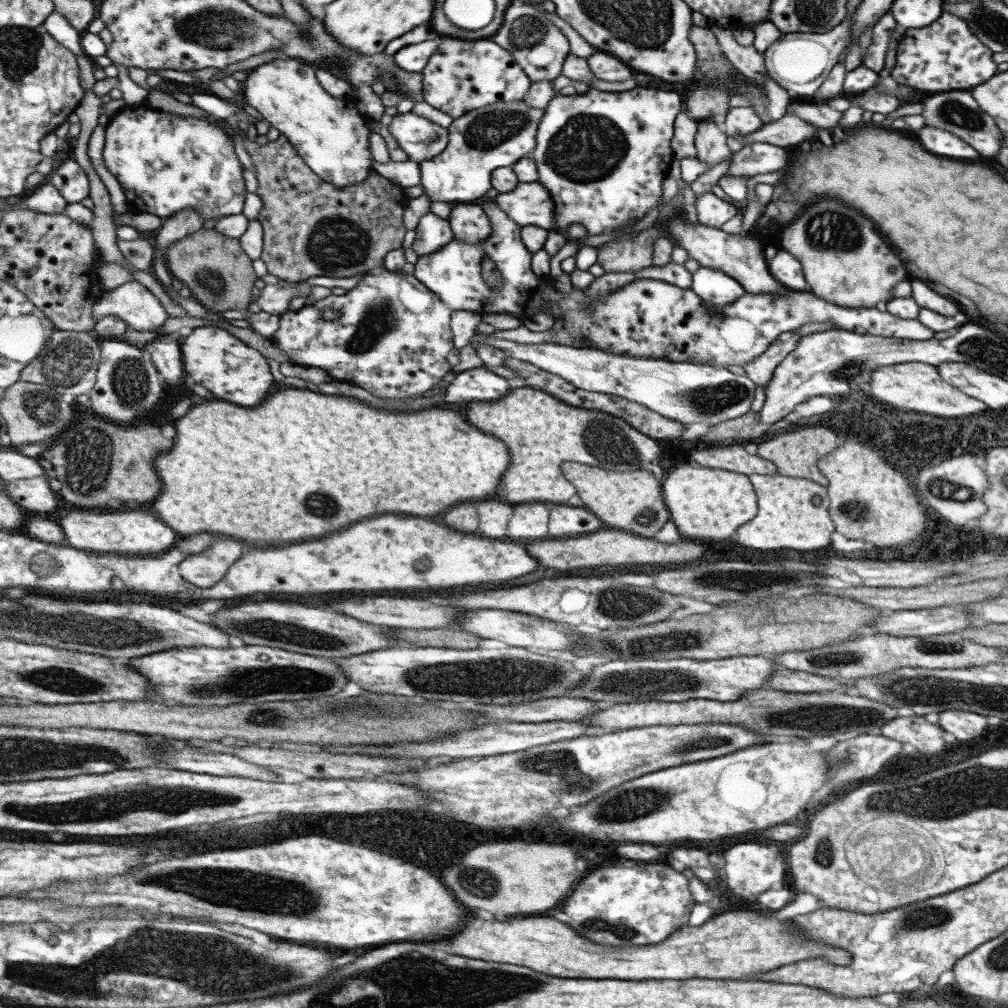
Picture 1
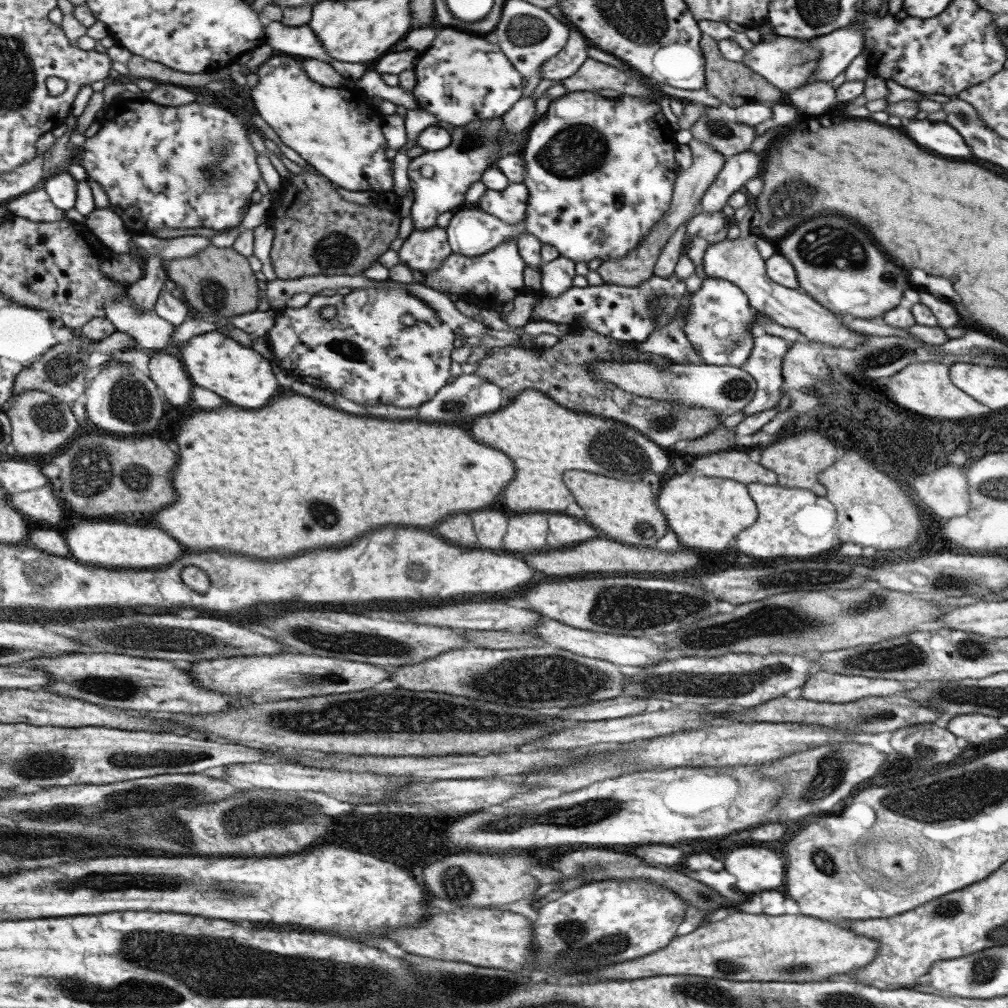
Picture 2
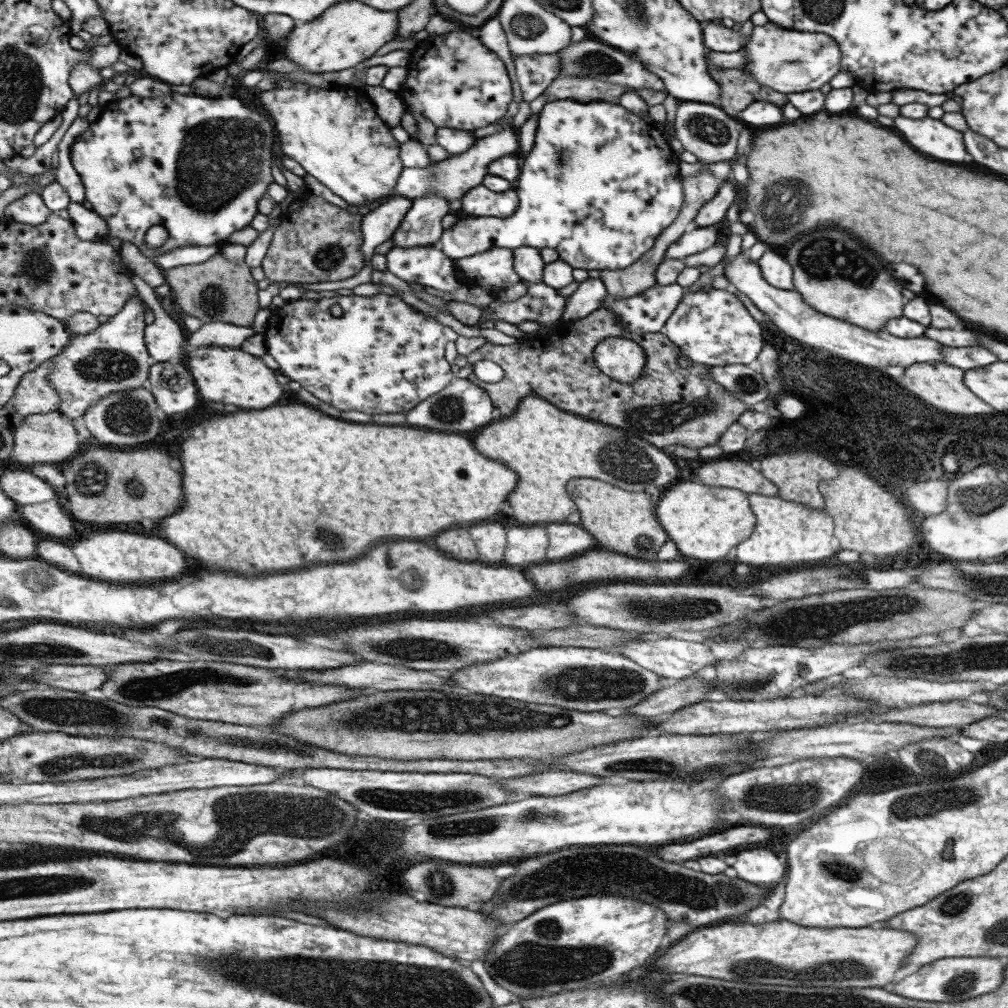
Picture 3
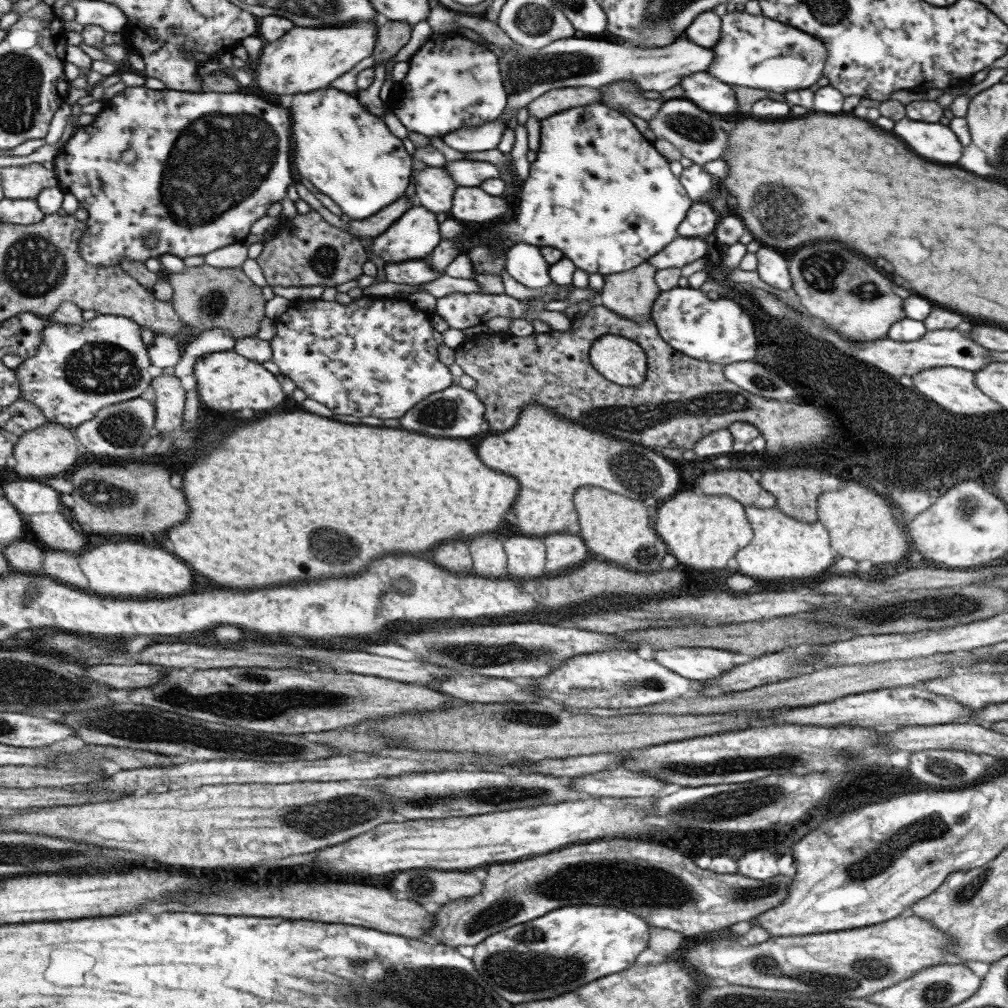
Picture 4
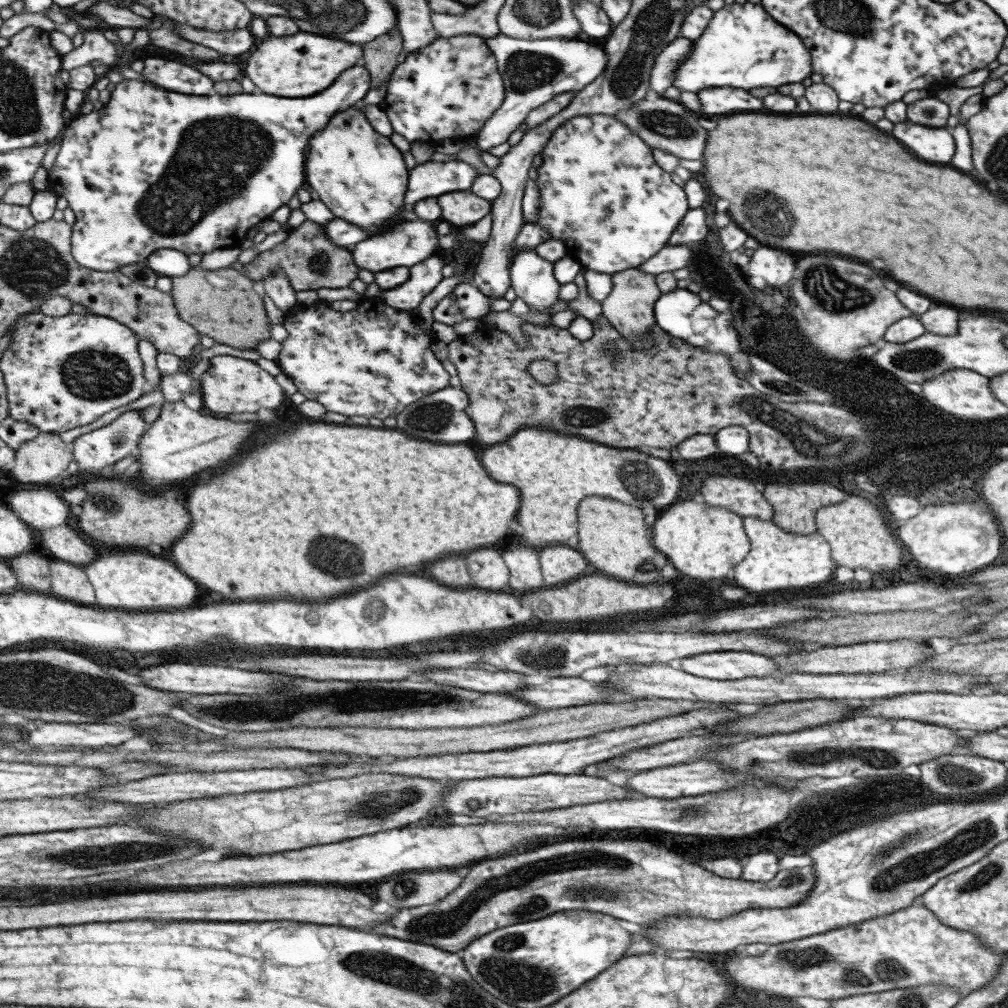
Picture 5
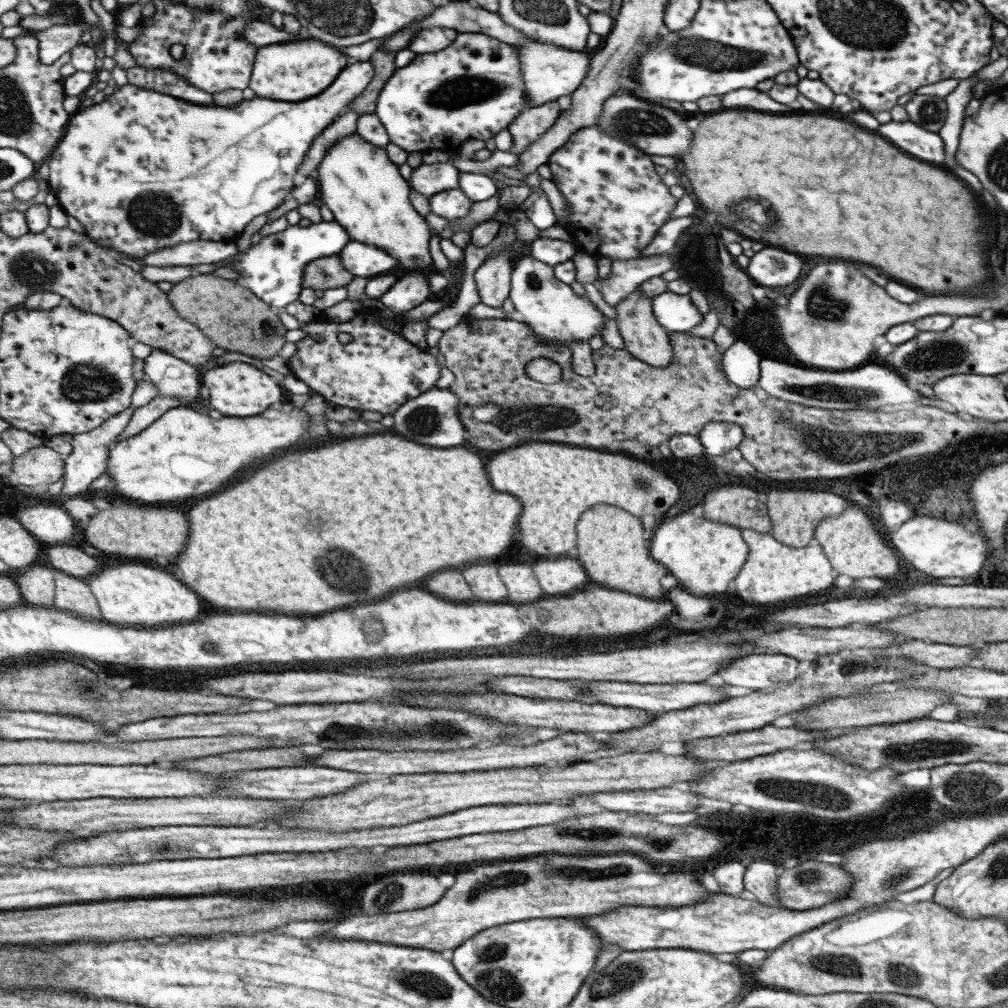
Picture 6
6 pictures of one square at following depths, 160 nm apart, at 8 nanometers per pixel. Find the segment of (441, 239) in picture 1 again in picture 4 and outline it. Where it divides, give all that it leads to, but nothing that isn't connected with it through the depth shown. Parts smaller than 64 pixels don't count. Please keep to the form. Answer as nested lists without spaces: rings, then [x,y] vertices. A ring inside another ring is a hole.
[[[429,258],[395,261],[384,264],[385,278],[395,284],[419,286],[435,280],[440,274],[432,269]]]

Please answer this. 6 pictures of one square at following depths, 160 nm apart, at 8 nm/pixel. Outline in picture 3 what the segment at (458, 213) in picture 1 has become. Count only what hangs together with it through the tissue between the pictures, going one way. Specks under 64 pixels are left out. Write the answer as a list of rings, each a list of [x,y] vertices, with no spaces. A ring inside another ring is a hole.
[[[573,99],[553,100],[546,102],[537,115],[537,124],[534,132],[534,141],[531,150],[527,156],[523,158],[523,164],[513,188],[517,189],[521,194],[518,197],[517,208],[511,213],[511,216],[497,218],[494,216],[478,216],[467,217],[459,216],[453,226],[442,229],[442,233],[438,238],[437,246],[443,251],[445,256],[451,257],[452,260],[462,259],[466,256],[489,250],[491,248],[515,249],[519,247],[552,248],[557,251],[558,258],[563,260],[574,269],[583,270],[622,270],[635,260],[649,248],[652,247],[654,240],[660,235],[660,232],[671,224],[671,221],[677,216],[679,207],[681,206],[682,184],[681,176],[678,169],[679,159],[673,154],[669,143],[665,141],[663,132],[657,130],[655,125],[641,120],[639,116],[635,116],[621,107],[619,104],[611,104],[603,101],[588,101],[580,103]]]

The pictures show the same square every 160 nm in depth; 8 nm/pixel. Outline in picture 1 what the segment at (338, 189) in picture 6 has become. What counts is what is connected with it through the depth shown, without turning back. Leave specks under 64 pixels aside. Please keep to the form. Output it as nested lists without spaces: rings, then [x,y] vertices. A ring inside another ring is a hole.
[[[276,58],[247,72],[243,95],[249,106],[292,142],[323,180],[337,188],[361,183],[374,166],[367,150],[369,130],[354,101],[327,94],[327,89],[318,81],[317,72],[303,61]]]

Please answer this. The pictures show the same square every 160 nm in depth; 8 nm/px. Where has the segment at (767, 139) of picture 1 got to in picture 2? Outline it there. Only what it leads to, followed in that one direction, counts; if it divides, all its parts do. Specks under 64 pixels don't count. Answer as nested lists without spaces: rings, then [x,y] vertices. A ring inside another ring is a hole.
[[[705,107],[689,130],[693,139],[713,146],[724,156],[724,160],[734,154],[747,151],[751,142],[757,138],[753,127],[737,124],[735,121],[715,120],[705,112]]]

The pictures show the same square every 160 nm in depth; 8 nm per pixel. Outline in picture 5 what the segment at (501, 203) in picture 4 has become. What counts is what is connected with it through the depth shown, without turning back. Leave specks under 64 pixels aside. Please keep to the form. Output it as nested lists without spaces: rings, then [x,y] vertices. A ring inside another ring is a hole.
[[[453,191],[437,197],[441,207],[440,219],[446,220],[451,227],[463,227],[477,222],[482,216],[490,212],[490,201],[475,196],[469,191]]]

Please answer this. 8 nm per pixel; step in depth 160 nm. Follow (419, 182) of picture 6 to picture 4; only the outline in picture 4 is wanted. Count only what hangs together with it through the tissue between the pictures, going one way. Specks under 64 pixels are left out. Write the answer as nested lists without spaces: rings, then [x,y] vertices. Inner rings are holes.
[[[459,159],[444,165],[458,187],[479,187],[488,178],[499,178],[499,169],[491,162]],[[400,196],[389,207],[385,207],[375,215],[368,216],[366,219],[349,221],[349,233],[359,240],[359,236],[368,236],[371,239],[381,234],[394,220],[397,220],[405,209],[417,202],[415,198]]]

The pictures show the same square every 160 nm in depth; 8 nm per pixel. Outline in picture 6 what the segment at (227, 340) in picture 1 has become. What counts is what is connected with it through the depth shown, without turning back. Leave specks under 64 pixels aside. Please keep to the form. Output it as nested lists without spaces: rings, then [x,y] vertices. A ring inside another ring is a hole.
[[[226,362],[221,368],[205,368],[202,376],[203,384],[211,390],[211,406],[225,416],[257,416],[265,412],[271,404],[283,400],[283,388],[265,372],[259,368],[247,364],[247,362]],[[207,372],[207,374],[205,374]]]

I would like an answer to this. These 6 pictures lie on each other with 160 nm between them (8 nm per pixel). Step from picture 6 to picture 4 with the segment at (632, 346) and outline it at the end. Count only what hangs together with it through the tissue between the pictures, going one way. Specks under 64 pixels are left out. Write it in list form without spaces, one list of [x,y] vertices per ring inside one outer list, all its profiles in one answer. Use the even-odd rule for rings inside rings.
[[[633,267],[623,274],[602,277],[598,304],[627,320],[645,319],[650,314],[652,301],[660,293],[654,281],[654,270]]]

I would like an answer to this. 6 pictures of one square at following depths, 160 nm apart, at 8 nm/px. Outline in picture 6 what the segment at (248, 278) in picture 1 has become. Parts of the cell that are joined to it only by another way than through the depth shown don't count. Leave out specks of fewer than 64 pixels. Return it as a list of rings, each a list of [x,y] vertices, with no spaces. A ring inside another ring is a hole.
[[[194,274],[183,282],[172,283],[167,291],[167,296],[169,296],[173,308],[177,309],[177,313],[184,320],[197,325],[217,347],[227,352],[233,350],[233,352],[243,352],[243,354],[249,354],[249,356],[257,356],[261,360],[271,359],[274,356],[279,356],[281,350],[285,348],[285,344],[288,344],[285,334],[287,334],[289,328],[281,324],[278,310],[261,300],[250,288],[242,284],[239,286],[239,282],[235,282],[235,279],[227,280],[220,276],[213,276],[213,274],[201,274],[201,276],[199,274],[195,276]]]

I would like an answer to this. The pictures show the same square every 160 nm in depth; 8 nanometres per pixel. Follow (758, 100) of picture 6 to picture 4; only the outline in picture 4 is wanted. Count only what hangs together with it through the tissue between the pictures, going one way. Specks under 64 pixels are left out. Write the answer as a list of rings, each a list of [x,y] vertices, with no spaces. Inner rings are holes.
[[[707,71],[694,72],[678,79],[684,98],[703,112],[729,114],[735,110],[735,96],[731,85],[723,84]]]

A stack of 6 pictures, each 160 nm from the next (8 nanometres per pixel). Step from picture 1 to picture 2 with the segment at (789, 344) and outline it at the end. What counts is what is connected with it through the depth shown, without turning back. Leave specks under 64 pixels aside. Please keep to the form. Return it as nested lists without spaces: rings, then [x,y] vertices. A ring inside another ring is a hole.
[[[764,332],[755,334],[749,357],[740,366],[756,384],[751,402],[741,410],[743,416],[771,408],[780,399],[781,384],[783,384],[780,366],[788,346],[779,336]]]

